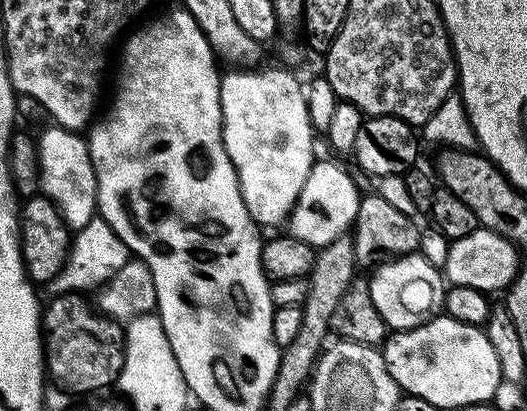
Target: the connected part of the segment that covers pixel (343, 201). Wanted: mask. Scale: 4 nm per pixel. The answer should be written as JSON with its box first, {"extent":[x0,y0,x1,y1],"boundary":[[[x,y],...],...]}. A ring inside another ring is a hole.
{"extent":[287,159,362,249],"boundary":[[[325,159],[314,162],[311,173],[307,177],[307,181],[303,181],[303,189],[299,193],[299,197],[293,206],[293,212],[289,214],[287,220],[288,234],[294,235],[299,241],[310,243],[314,249],[326,247],[331,241],[335,241],[340,235],[346,234],[352,228],[355,217],[359,213],[359,201],[362,192],[357,191],[357,183],[340,167],[337,163]]]}

